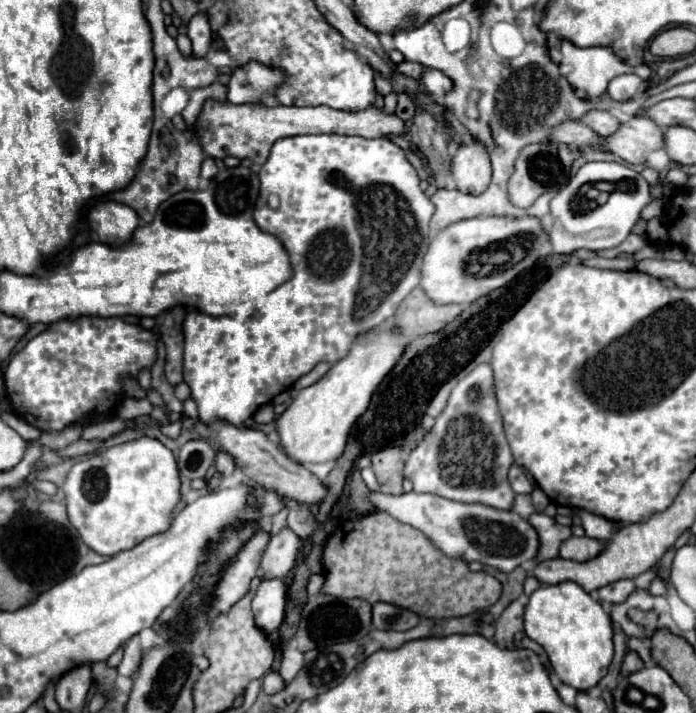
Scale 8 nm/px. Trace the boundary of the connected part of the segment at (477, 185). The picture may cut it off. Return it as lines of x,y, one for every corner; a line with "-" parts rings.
475,138
471,142
459,144
453,160
451,172
457,190
467,194
481,194
491,182
491,162
485,146

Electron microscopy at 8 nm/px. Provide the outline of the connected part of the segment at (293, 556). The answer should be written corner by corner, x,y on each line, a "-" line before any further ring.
283,528
271,536
261,560
263,578
283,578
295,566
301,544
301,538
291,528

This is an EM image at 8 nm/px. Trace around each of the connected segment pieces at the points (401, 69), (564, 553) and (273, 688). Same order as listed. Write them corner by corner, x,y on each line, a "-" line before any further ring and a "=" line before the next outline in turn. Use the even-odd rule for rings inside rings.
407,60
395,66
395,74
403,74
403,76
409,76
413,80
419,80
421,78
421,72
423,72
423,66
421,64
407,62
=
571,536
569,540
565,540
561,544
559,556
567,558
567,560
575,560
575,562
587,562
587,560
593,560
603,548
605,548
605,544
601,540
593,540
587,536
583,536
583,538
=
269,672
269,674
265,674
265,678
263,678
263,692
265,694
275,694
275,692
279,692
279,690
283,690
283,678
277,674
277,672

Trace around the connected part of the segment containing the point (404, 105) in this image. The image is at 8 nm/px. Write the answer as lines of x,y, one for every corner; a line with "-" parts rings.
399,92
397,96
398,102
395,113
407,114
407,120
409,120
415,113
415,104
406,93

